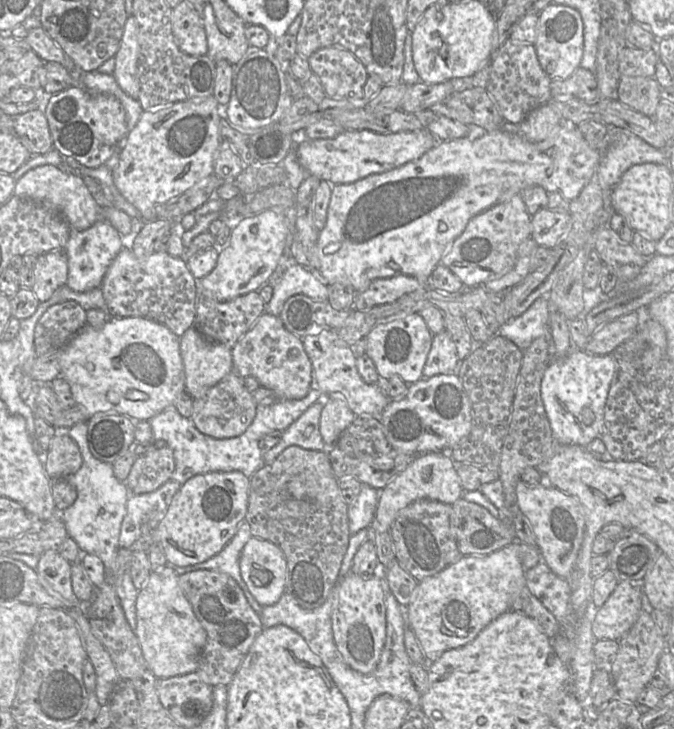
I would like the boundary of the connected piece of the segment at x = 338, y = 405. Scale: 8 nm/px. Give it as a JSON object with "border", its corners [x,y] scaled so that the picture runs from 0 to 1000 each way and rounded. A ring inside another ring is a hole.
{"border":[[[487,545],[476,564],[473,590],[482,609],[490,613],[504,595],[521,582],[527,568],[510,547]]]}

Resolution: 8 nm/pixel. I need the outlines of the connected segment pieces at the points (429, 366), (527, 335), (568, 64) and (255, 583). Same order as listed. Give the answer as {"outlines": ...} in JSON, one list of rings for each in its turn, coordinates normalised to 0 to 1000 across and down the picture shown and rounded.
{"outlines":[[[[657,453],[642,461],[639,477],[626,509],[626,519],[638,519],[651,513],[677,513],[680,516],[682,499],[675,471],[668,458]]],[[[807,405],[772,433],[748,443],[739,460],[760,468],[776,483],[788,471],[816,454],[815,407]]],[[[819,3],[798,19],[797,49],[791,62],[800,88],[818,111],[841,108],[861,91],[865,56],[865,30],[855,12]]],[[[374,735],[361,750],[355,776],[368,809],[389,833],[414,824],[426,798],[426,770],[415,750]]]]}

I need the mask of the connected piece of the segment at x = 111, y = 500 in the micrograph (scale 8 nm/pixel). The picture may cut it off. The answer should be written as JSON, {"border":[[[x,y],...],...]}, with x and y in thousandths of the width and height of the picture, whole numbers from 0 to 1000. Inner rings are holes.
{"border":[[[122,578],[102,588],[102,598],[114,608],[123,634],[119,643],[104,653],[104,663],[114,672],[113,687],[92,704],[101,735],[116,746],[122,761],[145,763],[154,772],[157,790],[168,787],[181,715],[187,706],[187,691],[196,679],[185,661],[175,658],[166,636],[141,628],[131,610],[129,578]]]}

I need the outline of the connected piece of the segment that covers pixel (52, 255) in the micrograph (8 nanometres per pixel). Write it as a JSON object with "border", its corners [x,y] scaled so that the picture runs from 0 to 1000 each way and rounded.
{"border":[[[96,342],[62,347],[49,365],[50,390],[46,394],[59,414],[71,412],[101,381],[101,355]]]}

